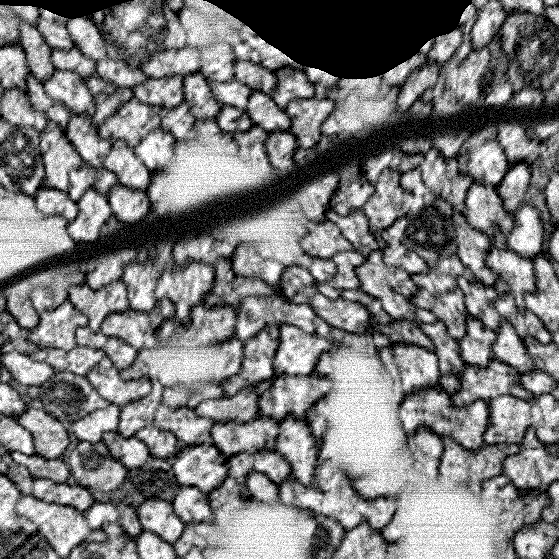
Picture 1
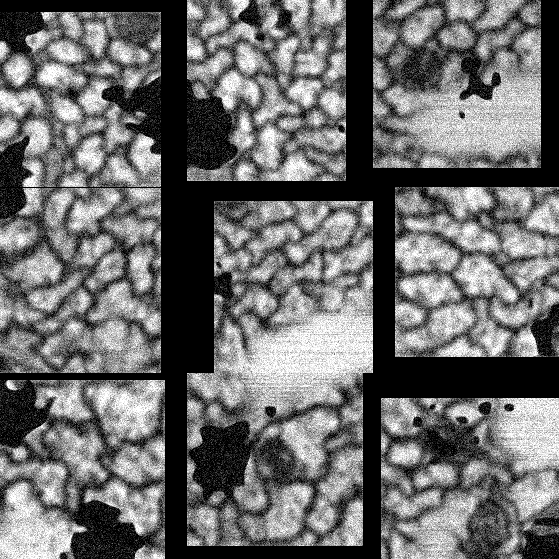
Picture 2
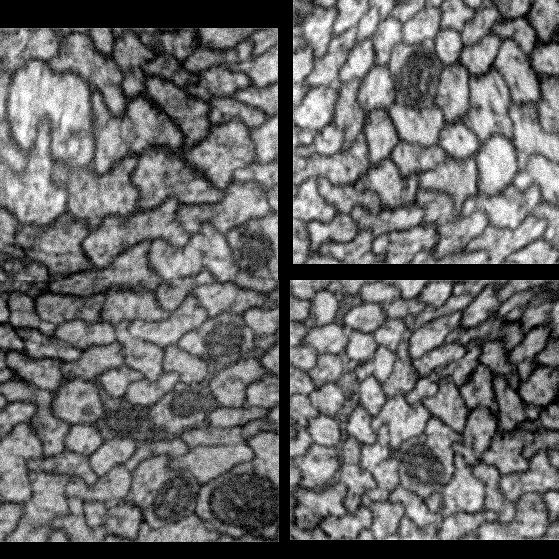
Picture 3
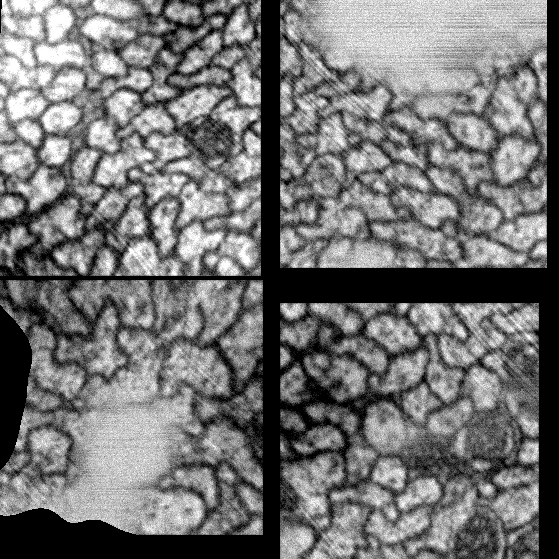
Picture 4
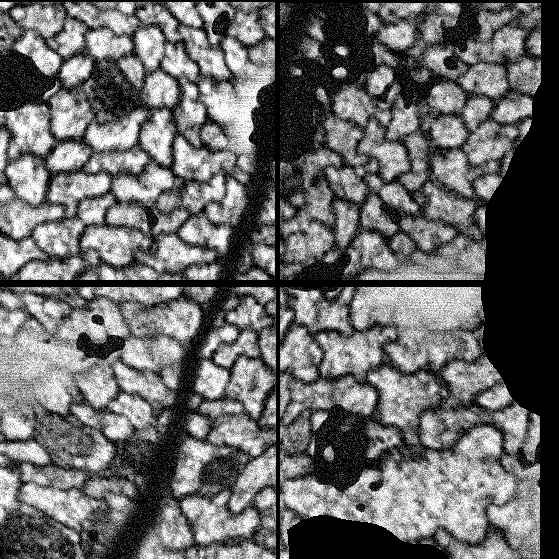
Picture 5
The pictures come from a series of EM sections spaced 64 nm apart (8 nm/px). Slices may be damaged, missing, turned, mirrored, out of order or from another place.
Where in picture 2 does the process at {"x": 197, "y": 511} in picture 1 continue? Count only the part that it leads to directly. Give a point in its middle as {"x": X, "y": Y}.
{"x": 405, "y": 453}

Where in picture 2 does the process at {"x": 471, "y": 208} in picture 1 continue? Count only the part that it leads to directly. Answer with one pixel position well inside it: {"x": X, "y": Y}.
{"x": 118, "y": 169}

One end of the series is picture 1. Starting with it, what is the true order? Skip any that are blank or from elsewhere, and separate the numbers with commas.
1, 3, 5, 4, 2

